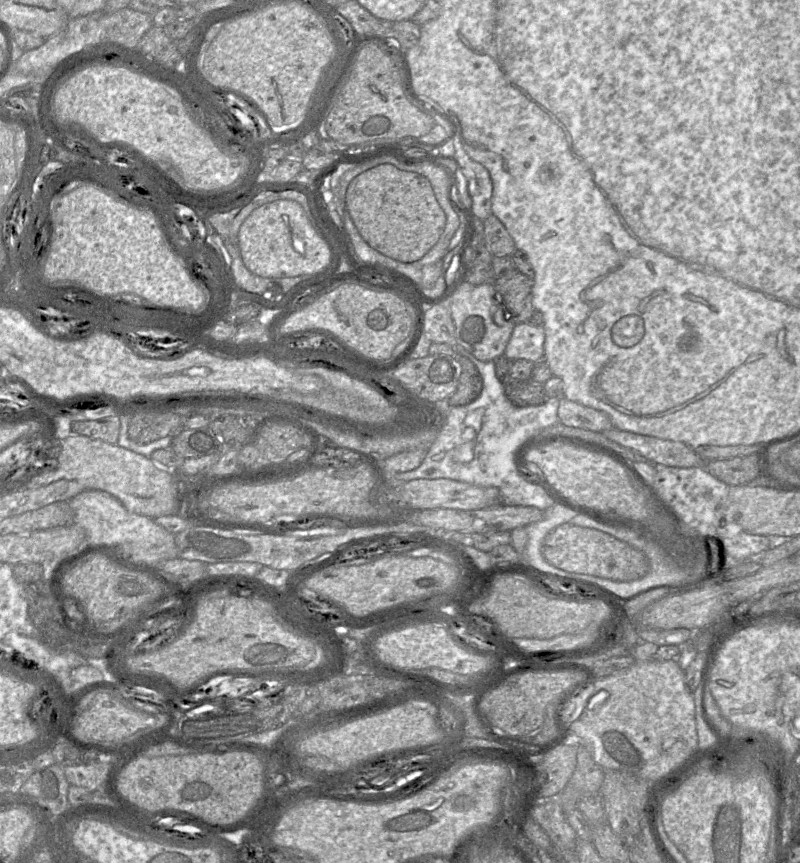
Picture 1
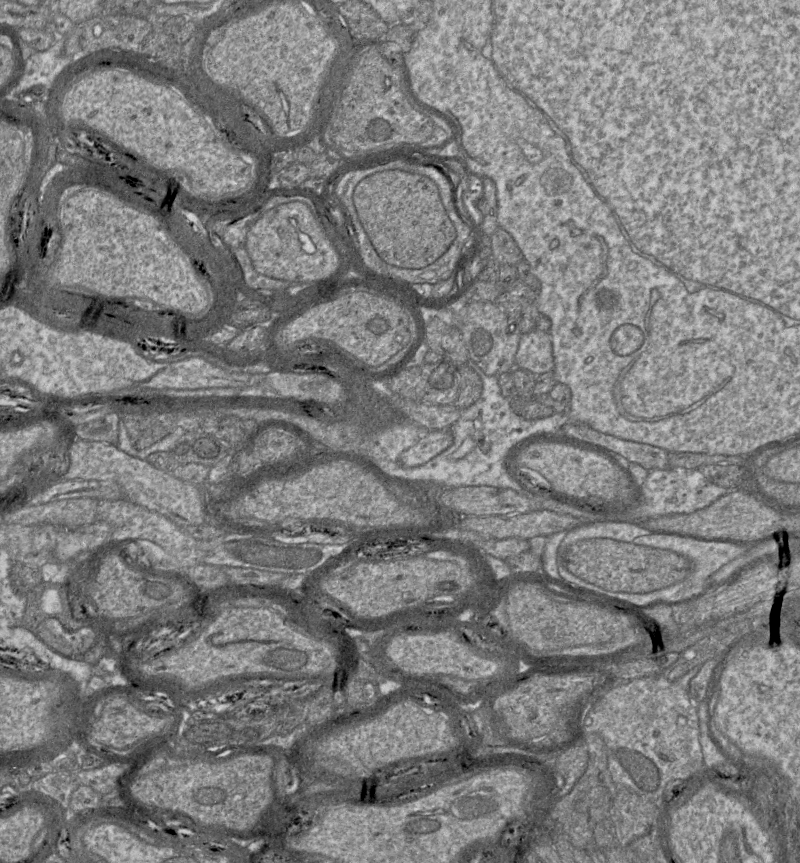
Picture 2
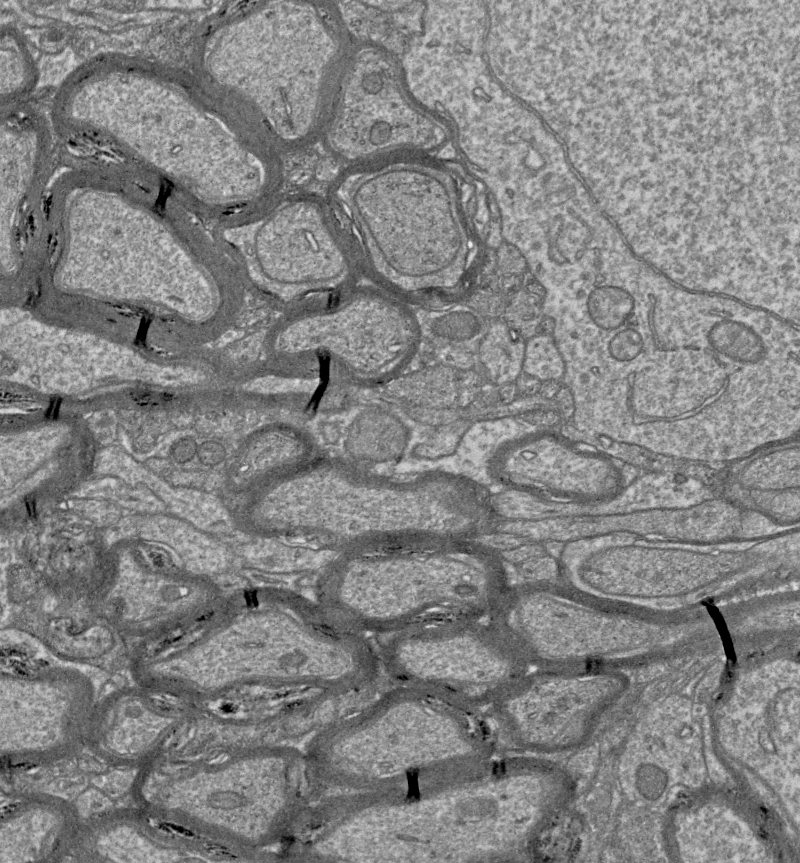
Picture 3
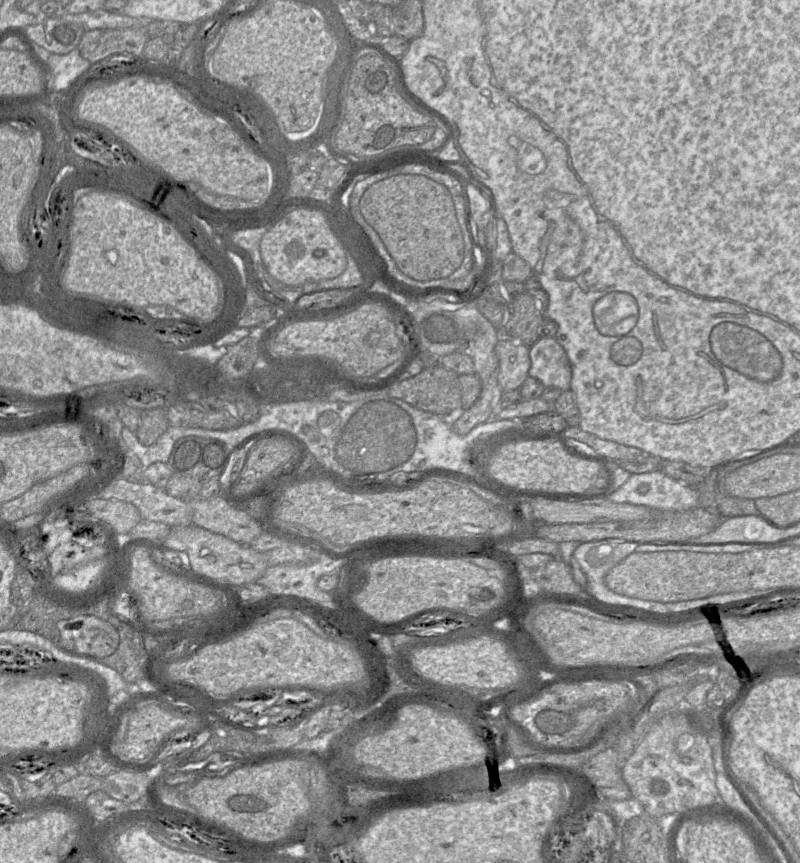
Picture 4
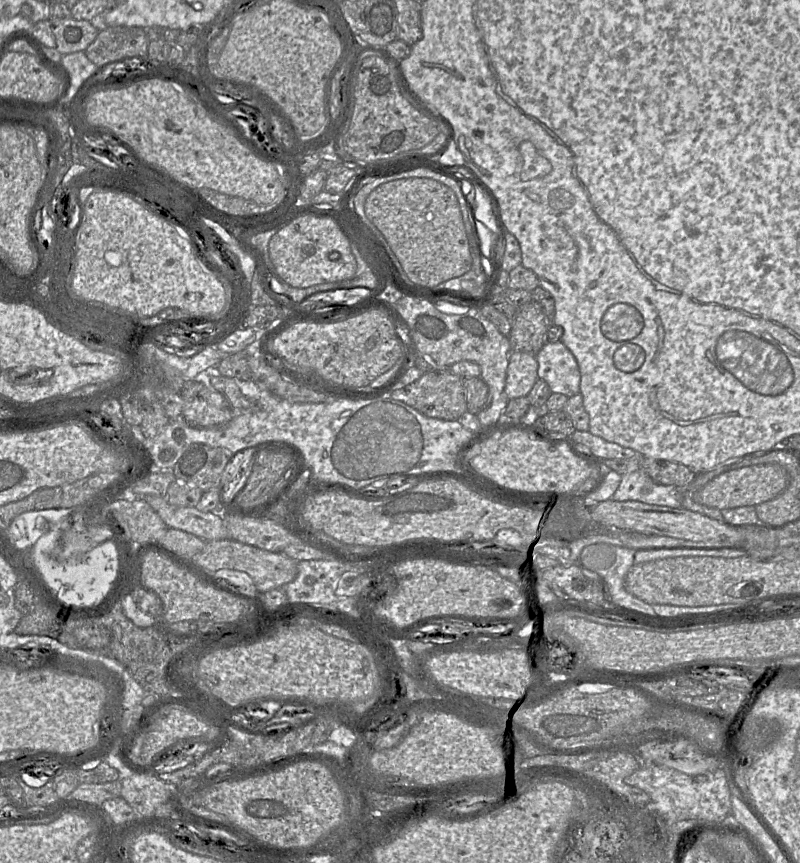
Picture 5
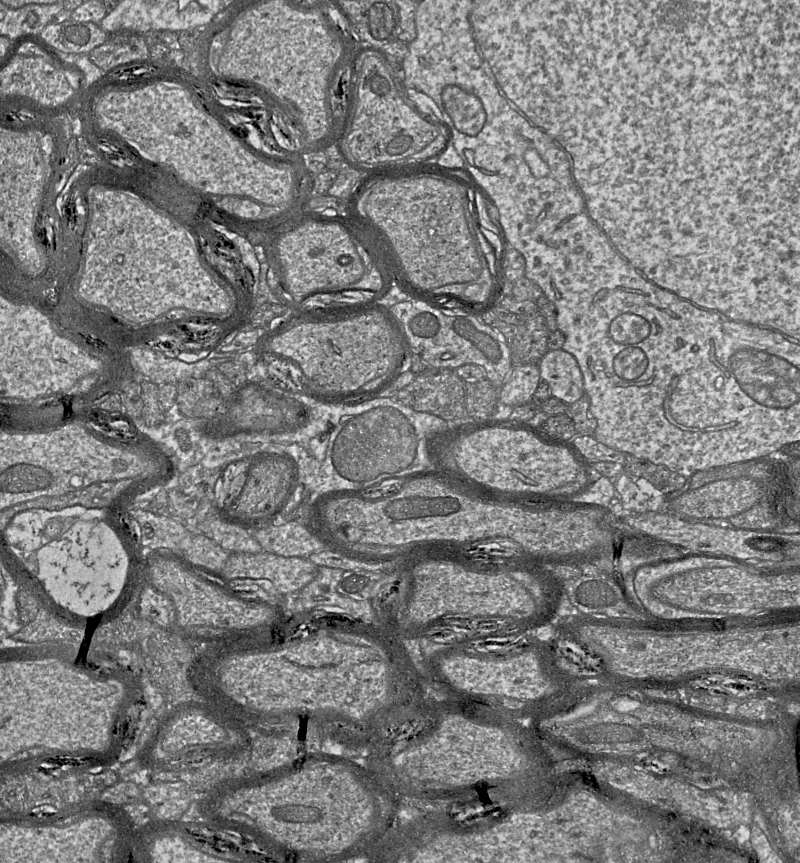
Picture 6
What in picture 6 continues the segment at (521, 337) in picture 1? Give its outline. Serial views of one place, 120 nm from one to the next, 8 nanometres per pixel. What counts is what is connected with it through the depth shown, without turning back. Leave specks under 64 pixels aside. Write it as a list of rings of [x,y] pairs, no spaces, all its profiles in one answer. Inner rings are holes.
[[[564,349],[549,350],[538,363],[541,374],[541,382],[546,382],[550,387],[552,397],[562,400],[567,405],[571,405],[585,395],[583,375],[575,357]]]

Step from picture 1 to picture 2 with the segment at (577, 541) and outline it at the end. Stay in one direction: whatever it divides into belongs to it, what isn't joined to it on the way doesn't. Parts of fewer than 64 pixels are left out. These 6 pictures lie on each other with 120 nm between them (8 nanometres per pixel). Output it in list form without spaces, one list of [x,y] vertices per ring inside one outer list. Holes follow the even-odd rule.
[[[607,538],[578,541],[562,552],[562,564],[576,577],[605,590],[648,593],[682,581],[693,571],[693,562],[672,550],[657,550]]]

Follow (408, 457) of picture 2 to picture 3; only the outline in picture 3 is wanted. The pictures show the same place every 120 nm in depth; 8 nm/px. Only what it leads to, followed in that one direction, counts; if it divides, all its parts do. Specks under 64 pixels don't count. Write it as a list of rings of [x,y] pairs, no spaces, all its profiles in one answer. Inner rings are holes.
[[[459,419],[436,427],[434,435],[428,441],[415,447],[414,455],[436,459],[453,454],[471,423],[472,421]]]

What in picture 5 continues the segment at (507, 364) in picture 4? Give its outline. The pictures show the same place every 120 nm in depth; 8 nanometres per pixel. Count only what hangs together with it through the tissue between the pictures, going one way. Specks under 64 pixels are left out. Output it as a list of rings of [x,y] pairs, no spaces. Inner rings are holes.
[[[512,351],[509,356],[505,383],[508,399],[527,396],[538,379],[536,355]]]

